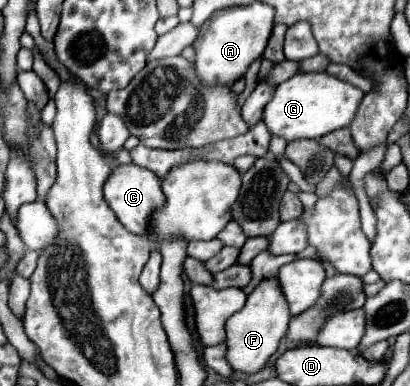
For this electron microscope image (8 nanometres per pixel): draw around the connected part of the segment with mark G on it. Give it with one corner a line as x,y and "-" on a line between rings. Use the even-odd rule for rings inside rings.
298,72
290,80
276,86
274,98
266,104
262,120
266,122
270,134
284,136
288,142
296,138
322,138
328,132
346,128
364,98
364,92
350,82
338,80
328,72

